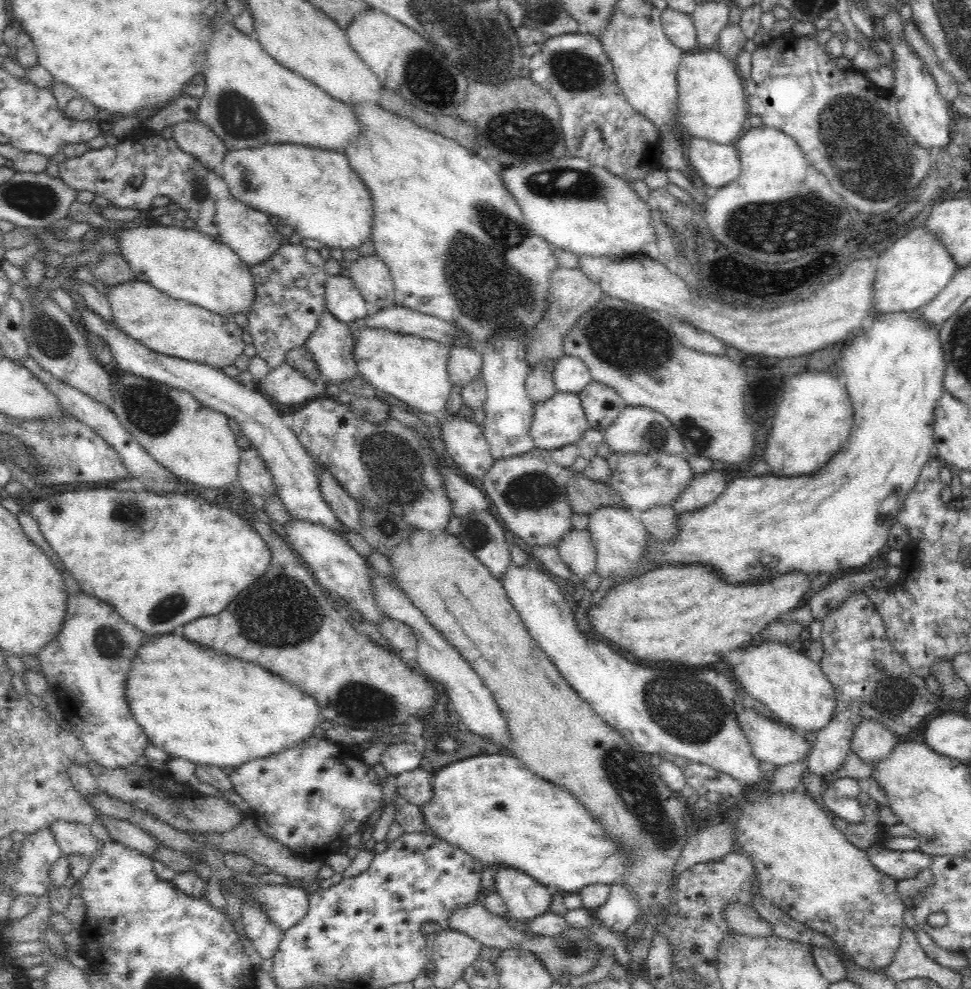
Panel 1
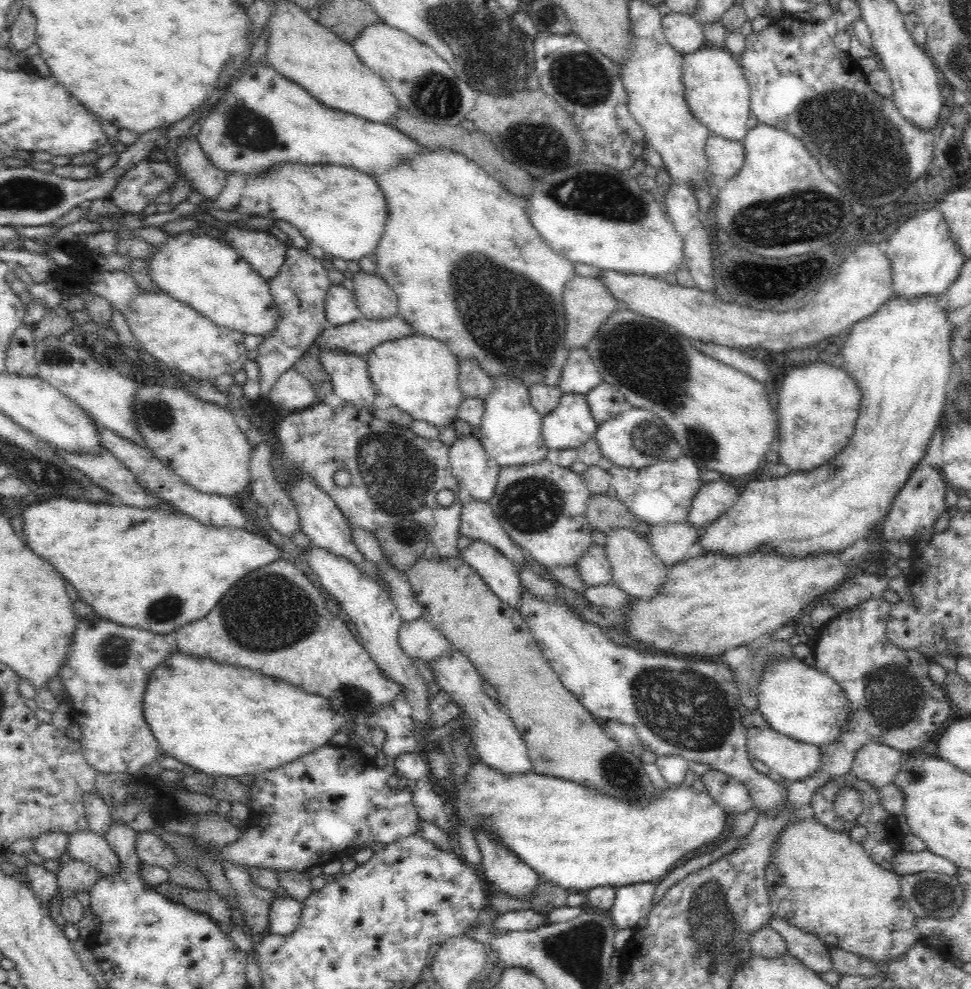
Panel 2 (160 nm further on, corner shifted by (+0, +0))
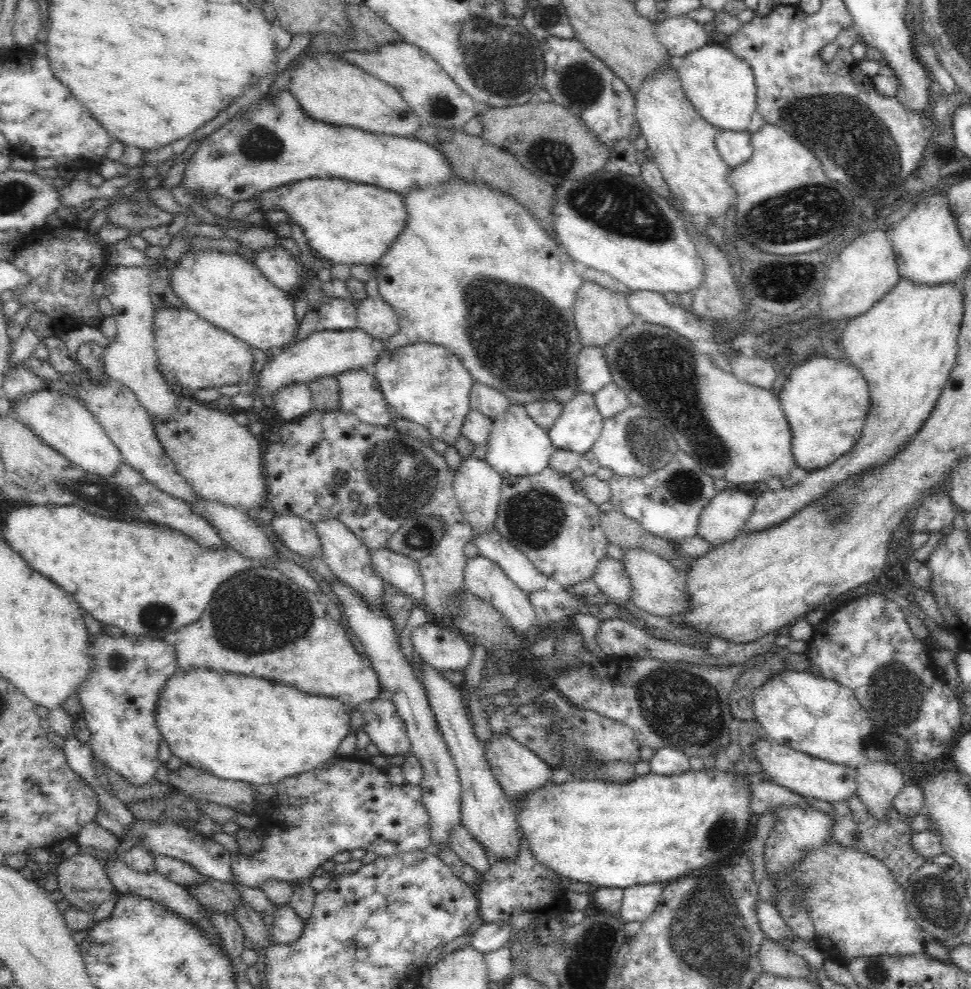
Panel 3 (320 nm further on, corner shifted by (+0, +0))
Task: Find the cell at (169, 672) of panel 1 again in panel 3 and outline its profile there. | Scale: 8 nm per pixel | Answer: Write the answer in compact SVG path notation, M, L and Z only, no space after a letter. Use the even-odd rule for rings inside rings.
M197 668L186 672L177 670L165 682L155 719L162 738L171 748L171 754L178 756L182 763L218 778L242 781L256 788L264 784L275 785L330 761L340 742L350 733L351 711L340 700L312 696L296 687L265 678Z

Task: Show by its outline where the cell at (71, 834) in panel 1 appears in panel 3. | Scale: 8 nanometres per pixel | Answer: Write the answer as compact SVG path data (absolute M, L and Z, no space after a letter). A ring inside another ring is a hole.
M122 856L110 861L109 863L105 863L105 869L107 870L108 876L110 877L112 884L115 886L116 891L120 893L131 893L133 895L138 894L138 896L142 899L156 901L160 903L160 905L172 911L172 913L176 913L178 917L182 917L186 919L186 921L190 921L194 927L198 927L198 929L204 933L204 937L206 937L210 943L214 943L214 945L216 945L216 947L218 947L218 949L220 949L220 951L228 957L228 963L234 966L233 962L231 962L231 958L229 958L229 953L223 948L217 928L209 919L208 910L189 893L184 885L172 882L156 871L152 873L137 873L136 871L130 869L130 867L122 861Z

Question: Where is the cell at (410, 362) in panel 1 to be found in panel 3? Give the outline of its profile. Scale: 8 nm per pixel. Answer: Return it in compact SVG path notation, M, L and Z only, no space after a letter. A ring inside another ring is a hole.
M417 342L384 351L377 361L371 370L394 416L422 425L440 442L456 443L471 409L470 389L475 383L461 360L446 347Z

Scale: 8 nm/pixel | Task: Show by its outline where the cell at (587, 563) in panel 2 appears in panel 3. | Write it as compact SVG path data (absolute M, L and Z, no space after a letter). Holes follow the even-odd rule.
M606 557L598 564L593 580L614 604L625 605L632 600L632 583L623 562Z

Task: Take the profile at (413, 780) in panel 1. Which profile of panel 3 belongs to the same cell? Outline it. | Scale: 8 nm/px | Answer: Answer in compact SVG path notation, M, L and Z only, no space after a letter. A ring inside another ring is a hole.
M462 825L454 827L450 833L451 850L460 860L474 868L476 874L484 876L491 867L489 857L482 844Z

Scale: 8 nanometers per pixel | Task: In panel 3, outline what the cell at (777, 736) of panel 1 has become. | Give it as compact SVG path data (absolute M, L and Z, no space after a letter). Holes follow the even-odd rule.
M767 738L757 740L753 747L761 768L771 777L772 781L784 788L789 788L802 796L824 800L830 804L850 800L857 794L857 770L852 767L814 758L786 745L770 742Z

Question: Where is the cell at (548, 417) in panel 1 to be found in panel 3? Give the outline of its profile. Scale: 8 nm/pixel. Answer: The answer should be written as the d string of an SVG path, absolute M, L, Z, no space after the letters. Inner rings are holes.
M580 392L563 404L561 415L547 433L555 448L581 455L591 450L602 430L604 419L594 395Z

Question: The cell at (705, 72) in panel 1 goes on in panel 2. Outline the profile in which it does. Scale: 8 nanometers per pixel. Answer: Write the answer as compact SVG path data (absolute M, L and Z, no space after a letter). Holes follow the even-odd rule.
M724 46L702 47L696 52L683 55L682 84L686 101L694 118L711 133L728 140L742 141L749 128L747 121L750 111L750 86L737 56Z

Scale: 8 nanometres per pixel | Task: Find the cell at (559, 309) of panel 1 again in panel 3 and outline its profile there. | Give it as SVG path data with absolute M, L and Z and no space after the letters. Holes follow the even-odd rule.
M590 280L584 281L576 293L574 316L580 342L584 347L606 346L610 340L619 337L624 328L637 321L622 293L598 286Z

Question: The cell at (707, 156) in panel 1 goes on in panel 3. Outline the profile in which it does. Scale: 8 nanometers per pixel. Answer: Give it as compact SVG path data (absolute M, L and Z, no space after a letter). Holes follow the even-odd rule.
M720 129L715 134L715 144L729 170L752 158L751 134L747 130L738 132Z

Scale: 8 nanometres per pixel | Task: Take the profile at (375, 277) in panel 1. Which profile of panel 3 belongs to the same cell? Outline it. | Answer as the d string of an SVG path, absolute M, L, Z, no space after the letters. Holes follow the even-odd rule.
M378 295L359 301L357 306L357 326L366 335L387 342L398 332L398 315L386 301L382 301Z

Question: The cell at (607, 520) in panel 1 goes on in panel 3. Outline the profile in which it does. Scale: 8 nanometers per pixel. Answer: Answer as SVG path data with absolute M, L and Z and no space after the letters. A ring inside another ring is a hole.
M644 549L625 550L623 558L624 568L632 583L631 602L636 607L662 618L671 618L672 615L686 614L692 610L684 576L666 560Z

